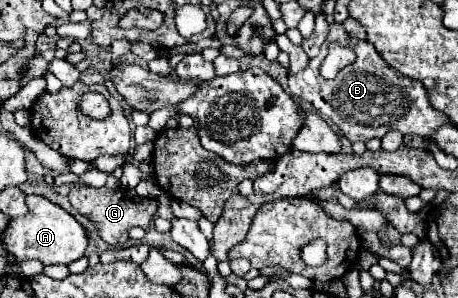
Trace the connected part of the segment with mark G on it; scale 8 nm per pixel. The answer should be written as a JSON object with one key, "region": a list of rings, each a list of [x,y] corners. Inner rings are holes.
{"region":[[[77,185],[77,187],[71,187],[69,201],[81,215],[85,215],[93,221],[95,229],[99,231],[99,237],[109,245],[123,245],[129,239],[127,231],[131,227],[147,229],[151,219],[155,217],[155,211],[157,211],[155,199],[143,199],[137,195],[135,189],[129,189],[129,191],[115,189],[113,191],[107,187],[95,189],[95,187],[87,187],[87,185]]]}

